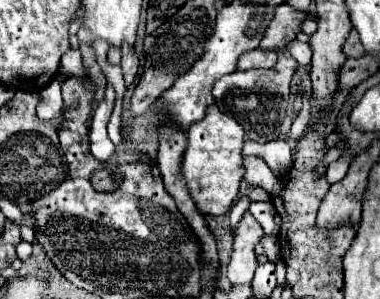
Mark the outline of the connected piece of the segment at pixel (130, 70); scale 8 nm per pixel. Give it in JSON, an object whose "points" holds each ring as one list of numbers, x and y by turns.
{"points":[[123,47,123,59,121,59,121,69,123,69,123,81,129,87,137,75,137,57,129,47]]}

